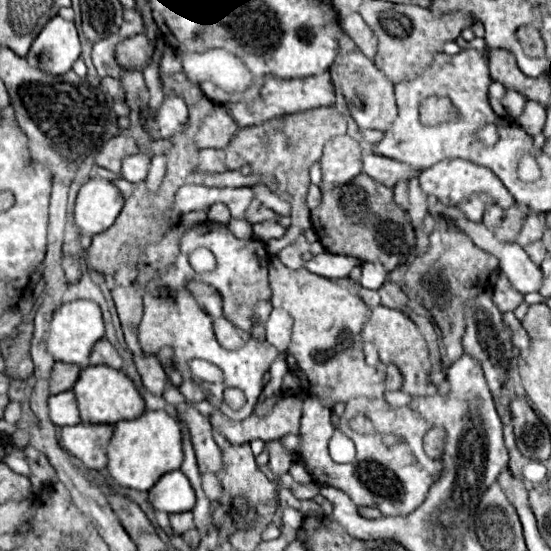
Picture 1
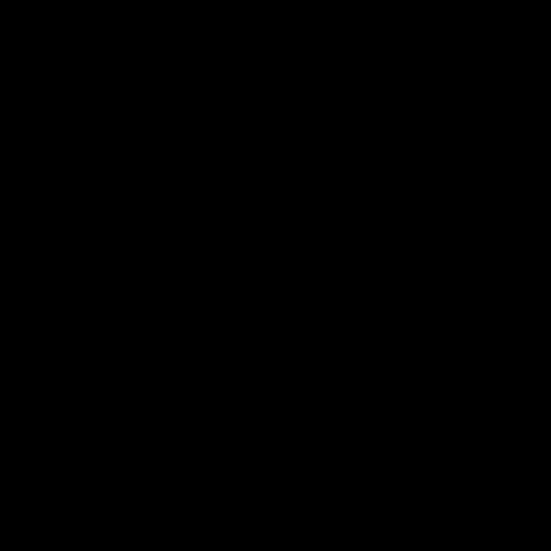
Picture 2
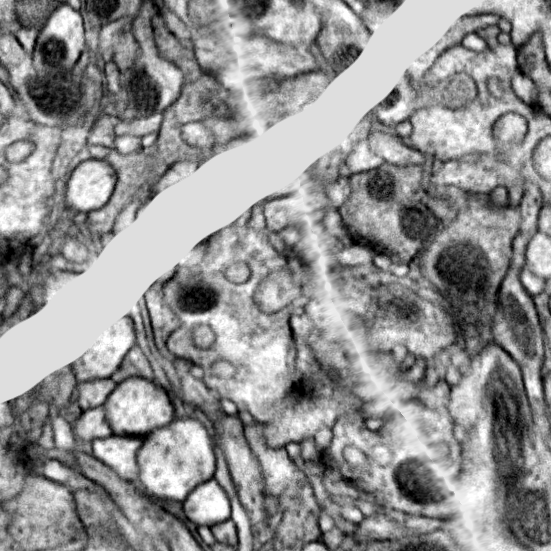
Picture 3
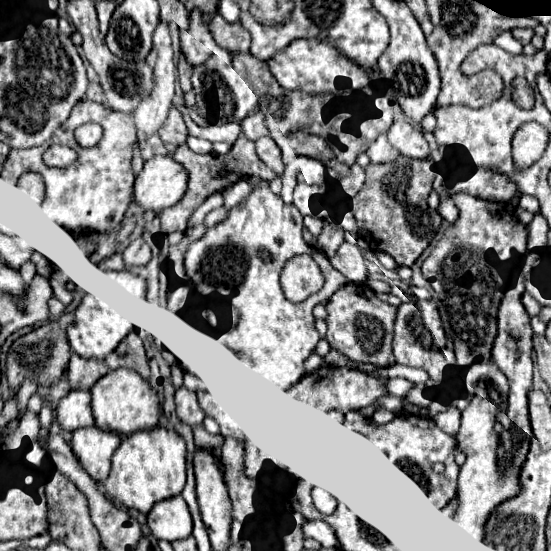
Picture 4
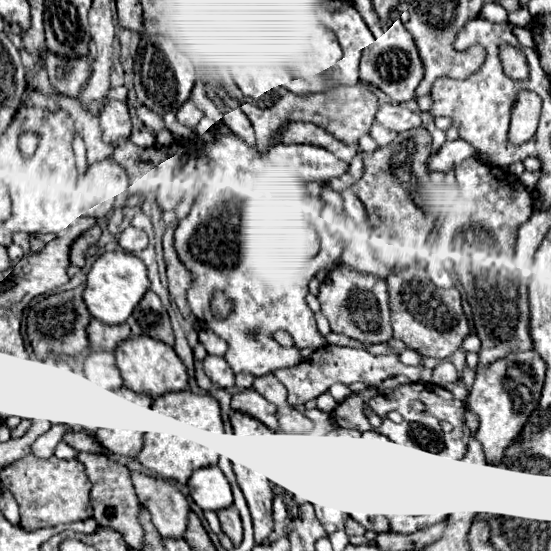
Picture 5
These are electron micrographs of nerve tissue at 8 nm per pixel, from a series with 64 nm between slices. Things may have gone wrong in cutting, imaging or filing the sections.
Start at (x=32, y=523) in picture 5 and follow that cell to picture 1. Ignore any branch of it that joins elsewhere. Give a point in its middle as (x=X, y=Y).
(x=5, y=485)

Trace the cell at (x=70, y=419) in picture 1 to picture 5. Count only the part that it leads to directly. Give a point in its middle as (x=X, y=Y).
(x=101, y=371)

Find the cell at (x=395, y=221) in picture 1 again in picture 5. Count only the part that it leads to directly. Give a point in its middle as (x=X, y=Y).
(x=398, y=192)

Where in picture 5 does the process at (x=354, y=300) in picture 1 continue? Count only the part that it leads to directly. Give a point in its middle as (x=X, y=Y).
(x=358, y=308)

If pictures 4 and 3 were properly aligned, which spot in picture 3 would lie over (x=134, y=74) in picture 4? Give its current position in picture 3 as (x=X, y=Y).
(x=62, y=88)

